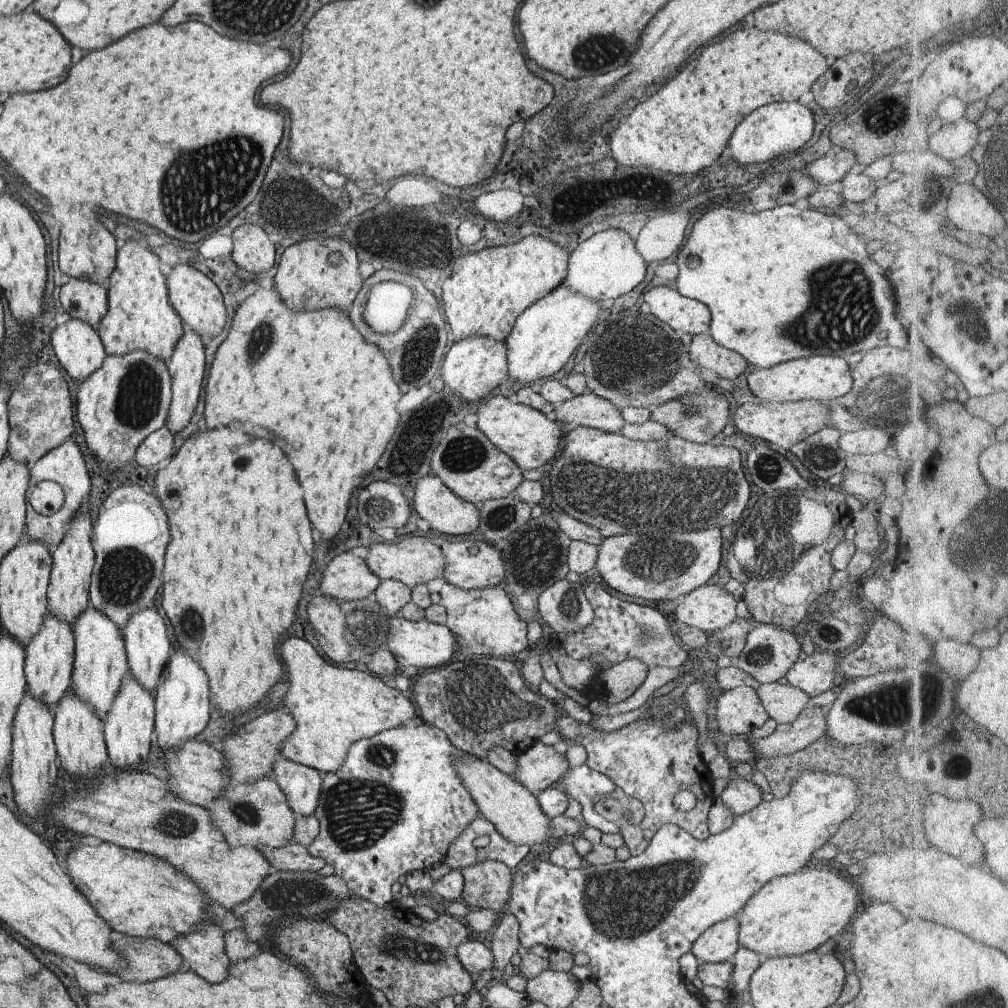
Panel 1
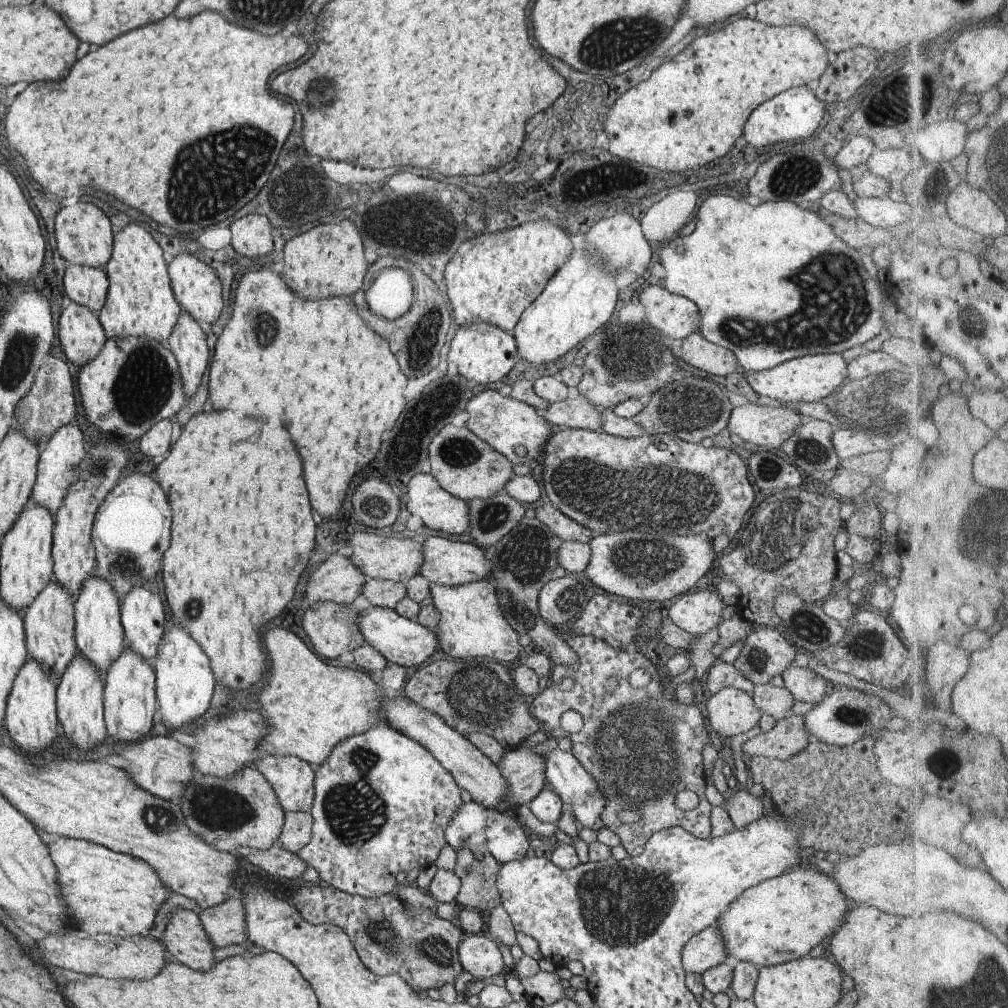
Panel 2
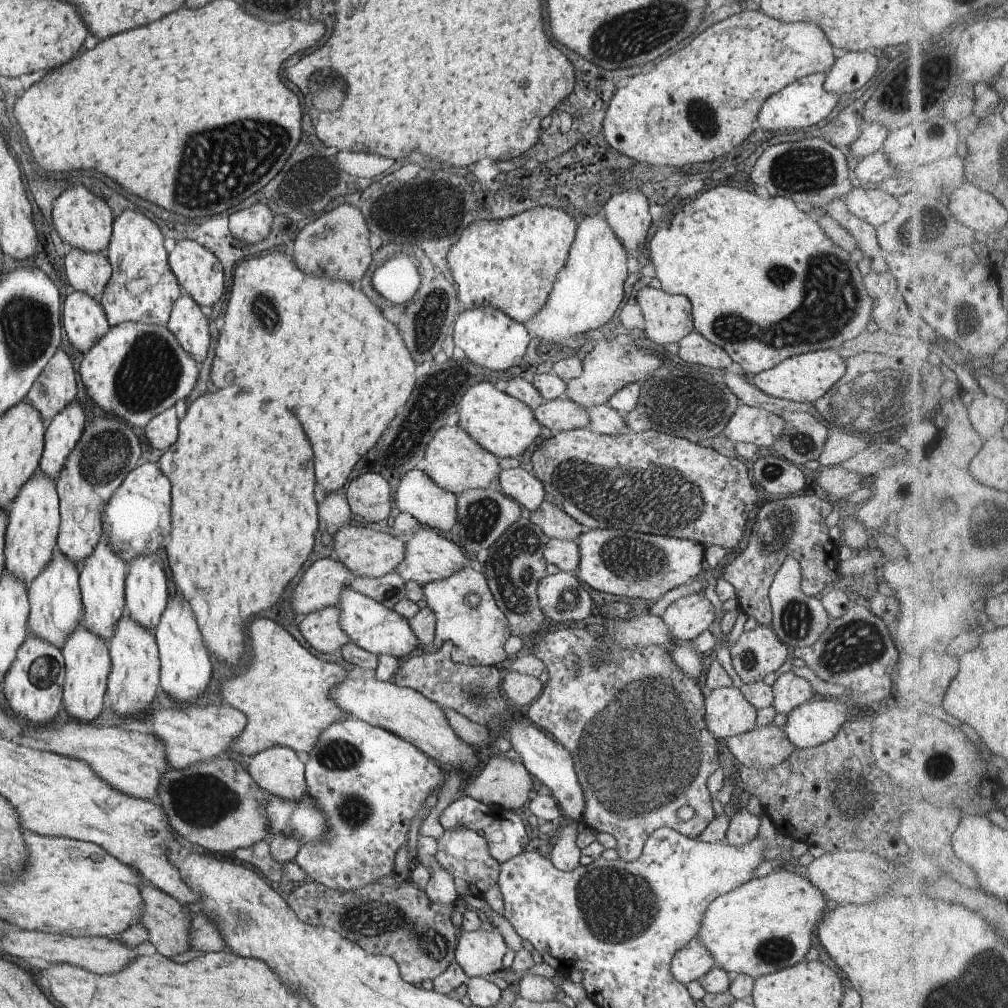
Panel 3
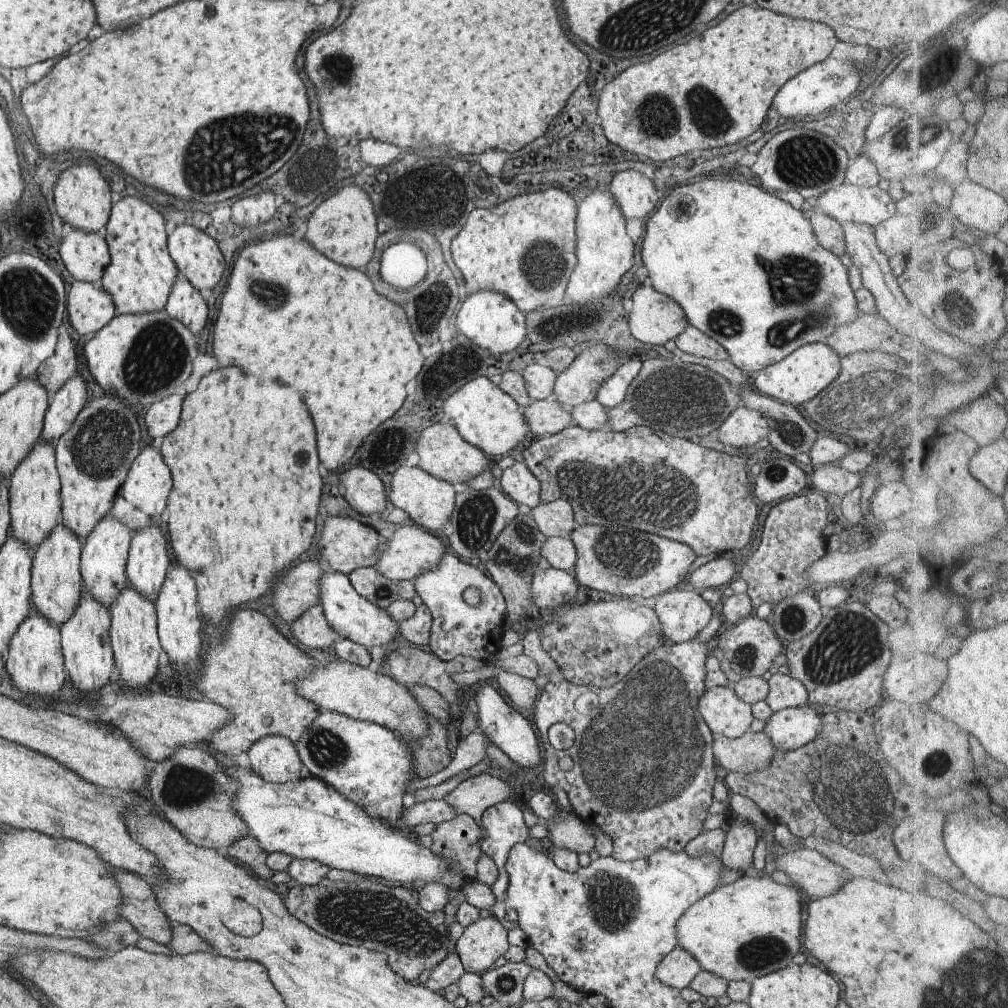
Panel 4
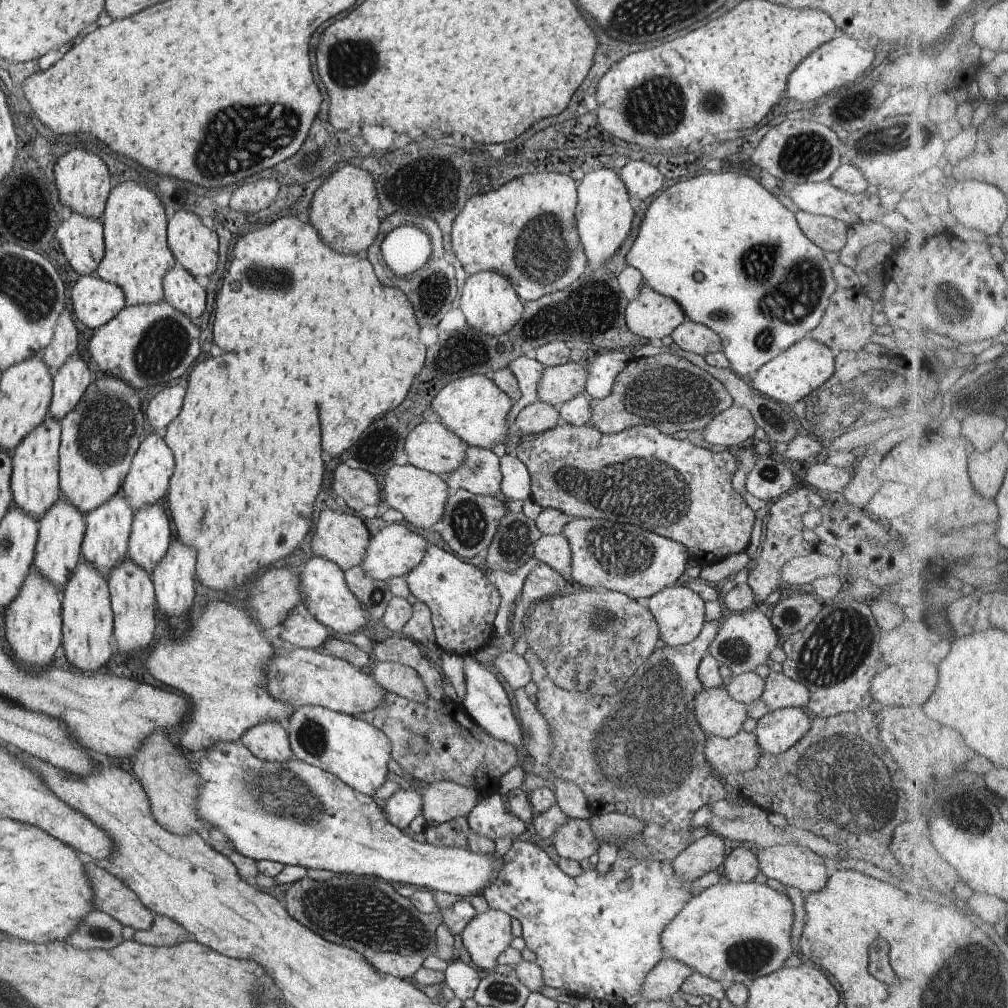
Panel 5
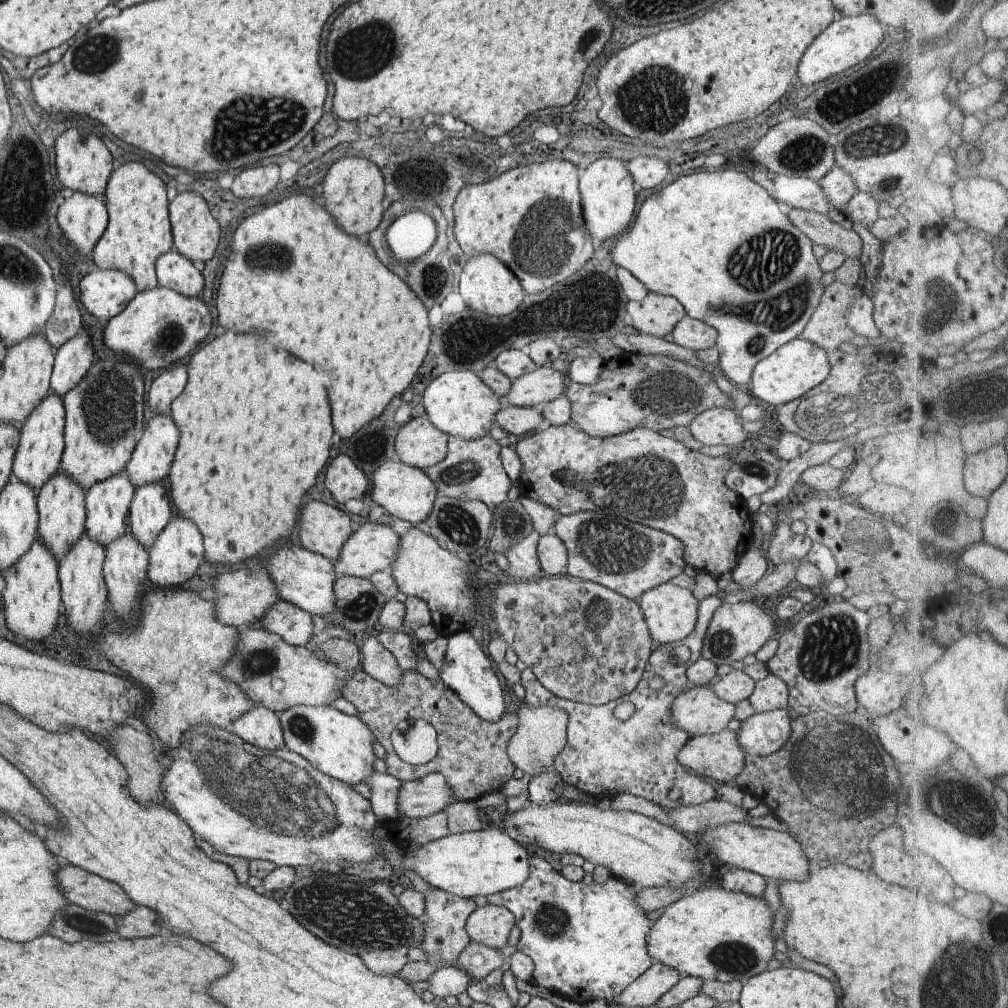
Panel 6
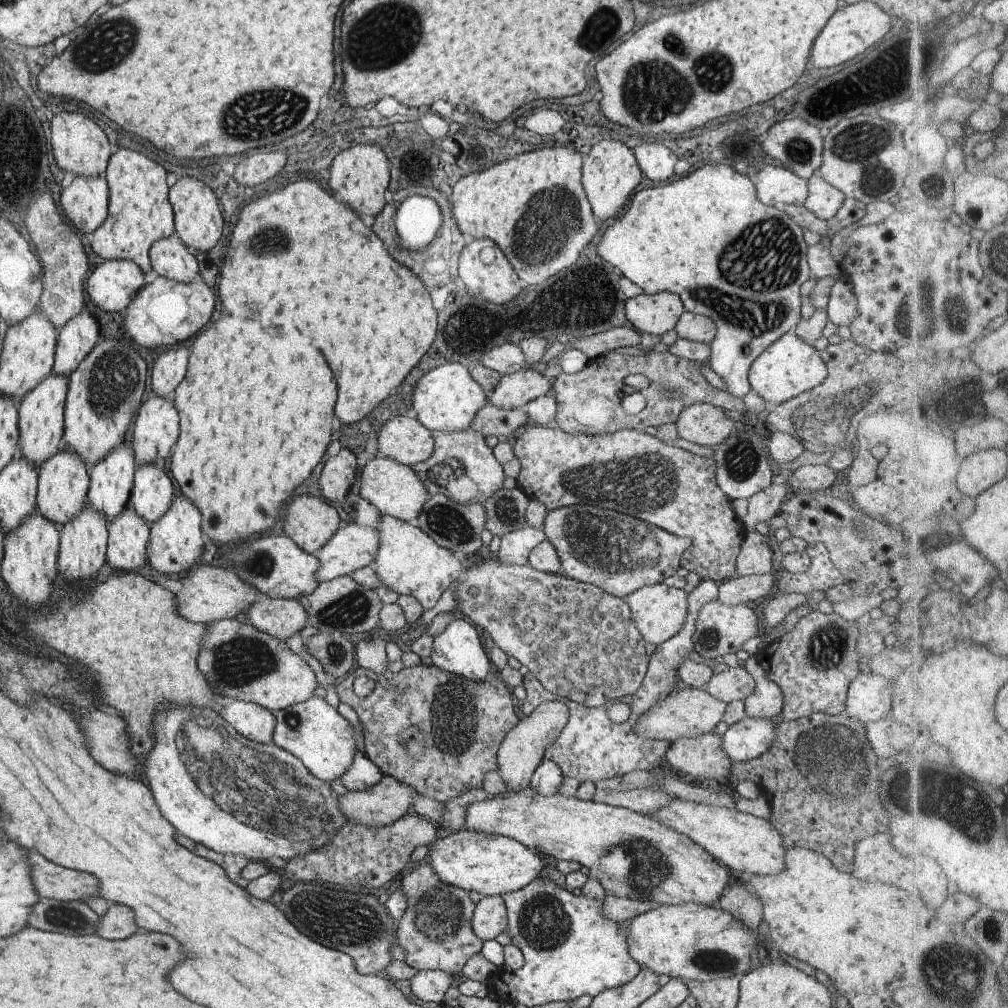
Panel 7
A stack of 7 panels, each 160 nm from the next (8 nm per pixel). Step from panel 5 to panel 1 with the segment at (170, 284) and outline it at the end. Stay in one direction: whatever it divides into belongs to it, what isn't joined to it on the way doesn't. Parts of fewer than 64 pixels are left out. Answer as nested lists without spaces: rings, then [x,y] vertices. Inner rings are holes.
[[[182,324],[182,335],[173,347],[171,358],[166,362],[166,367],[170,376],[170,403],[165,417],[164,426],[171,434],[181,432],[189,420],[201,394],[201,384],[205,376],[204,346],[201,344],[200,337],[193,332],[187,325]]]

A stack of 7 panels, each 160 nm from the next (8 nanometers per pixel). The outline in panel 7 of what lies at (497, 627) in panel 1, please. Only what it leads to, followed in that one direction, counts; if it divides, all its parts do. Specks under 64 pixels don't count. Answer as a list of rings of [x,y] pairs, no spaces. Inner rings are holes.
[[[381,515],[378,532],[379,546],[372,564],[383,587],[398,595],[415,597],[422,610],[429,610],[437,604],[439,596],[454,588],[465,571],[452,552],[435,544],[419,528],[409,526],[405,521]]]

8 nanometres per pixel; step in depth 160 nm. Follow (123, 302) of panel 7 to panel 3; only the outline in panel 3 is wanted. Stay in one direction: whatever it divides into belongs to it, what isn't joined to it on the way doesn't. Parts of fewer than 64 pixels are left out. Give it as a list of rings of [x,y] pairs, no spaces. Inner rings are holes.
[[[77,291],[63,300],[62,325],[69,344],[82,354],[109,328],[100,303]]]

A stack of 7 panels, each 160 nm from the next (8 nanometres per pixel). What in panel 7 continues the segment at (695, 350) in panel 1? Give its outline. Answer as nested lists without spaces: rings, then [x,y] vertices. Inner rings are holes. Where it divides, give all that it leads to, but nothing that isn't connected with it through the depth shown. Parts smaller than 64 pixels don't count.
[[[683,311],[674,330],[679,339],[709,345],[716,335],[716,326],[710,318]]]

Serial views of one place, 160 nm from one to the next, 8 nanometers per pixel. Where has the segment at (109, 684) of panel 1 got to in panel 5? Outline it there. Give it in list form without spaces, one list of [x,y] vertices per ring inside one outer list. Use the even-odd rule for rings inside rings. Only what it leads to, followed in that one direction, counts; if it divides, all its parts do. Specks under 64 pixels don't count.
[[[117,492],[100,507],[85,513],[85,516],[83,516],[85,525],[80,544],[81,559],[91,565],[94,571],[105,580],[108,574],[126,558],[126,548],[133,513],[126,499]]]

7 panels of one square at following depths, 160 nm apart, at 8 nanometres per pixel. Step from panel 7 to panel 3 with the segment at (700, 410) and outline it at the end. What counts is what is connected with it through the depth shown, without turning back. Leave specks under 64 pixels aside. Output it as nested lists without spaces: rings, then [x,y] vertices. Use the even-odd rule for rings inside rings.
[[[738,402],[735,412],[723,427],[723,434],[732,443],[751,442],[755,446],[770,449],[784,431],[780,414],[764,408],[750,407]]]

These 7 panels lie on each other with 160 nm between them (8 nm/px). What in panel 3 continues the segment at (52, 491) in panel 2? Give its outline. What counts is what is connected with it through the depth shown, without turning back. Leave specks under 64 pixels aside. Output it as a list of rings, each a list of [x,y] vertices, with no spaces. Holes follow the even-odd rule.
[[[76,402],[68,404],[47,422],[46,444],[43,447],[39,470],[47,478],[57,479],[64,467],[67,456],[74,450],[80,432],[83,432],[85,418],[82,408]]]

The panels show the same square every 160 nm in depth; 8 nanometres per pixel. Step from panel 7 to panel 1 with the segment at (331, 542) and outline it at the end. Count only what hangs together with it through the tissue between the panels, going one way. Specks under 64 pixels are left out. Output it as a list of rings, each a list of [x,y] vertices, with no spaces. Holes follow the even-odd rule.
[[[483,540],[443,541],[440,546],[444,558],[443,578],[445,583],[465,590],[501,586],[504,580],[504,564],[501,553],[492,543]]]

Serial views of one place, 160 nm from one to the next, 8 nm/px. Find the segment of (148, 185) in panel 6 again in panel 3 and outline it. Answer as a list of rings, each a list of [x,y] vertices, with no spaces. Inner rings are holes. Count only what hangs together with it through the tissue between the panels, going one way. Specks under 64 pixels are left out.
[[[125,210],[113,220],[105,250],[111,270],[110,277],[99,302],[109,327],[124,322],[166,326],[172,304],[181,290],[169,270],[163,239],[157,225],[137,210]]]

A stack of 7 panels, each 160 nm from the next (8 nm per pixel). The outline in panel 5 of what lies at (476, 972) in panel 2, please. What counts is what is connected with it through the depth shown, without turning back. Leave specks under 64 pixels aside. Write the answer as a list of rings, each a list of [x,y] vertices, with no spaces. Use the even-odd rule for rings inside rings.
[[[491,909],[475,915],[459,935],[471,965],[481,974],[494,971],[498,956],[509,947],[513,938],[508,914]]]

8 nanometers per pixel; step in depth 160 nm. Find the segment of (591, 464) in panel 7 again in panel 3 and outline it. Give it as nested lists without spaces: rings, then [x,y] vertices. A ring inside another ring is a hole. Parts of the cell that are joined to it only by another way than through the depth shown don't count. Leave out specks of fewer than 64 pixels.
[[[588,428],[552,434],[530,457],[531,472],[542,484],[544,500],[557,506],[581,524],[591,528],[623,528],[649,534],[663,534],[698,542],[703,550],[712,544],[726,551],[739,544],[749,510],[755,508],[757,492],[749,480],[744,460],[728,458],[713,448],[705,448],[687,439],[673,438],[659,432],[624,432],[600,435]]]

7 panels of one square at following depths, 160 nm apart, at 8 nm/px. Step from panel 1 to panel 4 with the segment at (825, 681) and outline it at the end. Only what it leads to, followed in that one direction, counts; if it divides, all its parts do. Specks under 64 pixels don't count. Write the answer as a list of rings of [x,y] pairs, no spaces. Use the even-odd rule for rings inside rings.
[[[773,674],[768,682],[765,704],[772,712],[783,708],[803,707],[808,703],[807,690],[799,680],[785,674]]]

